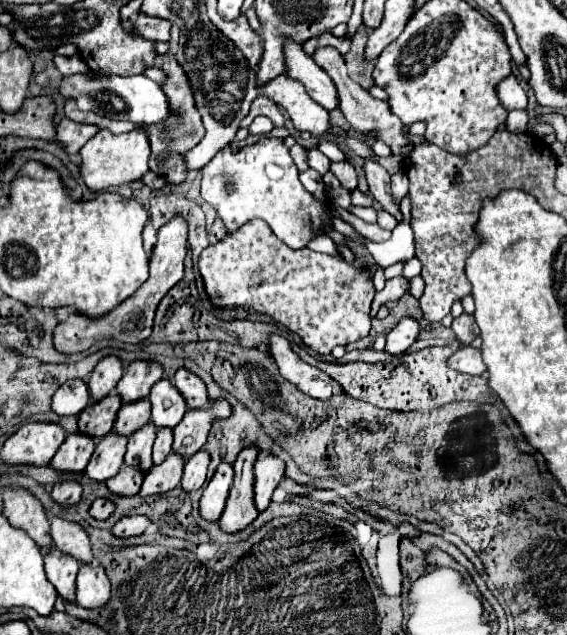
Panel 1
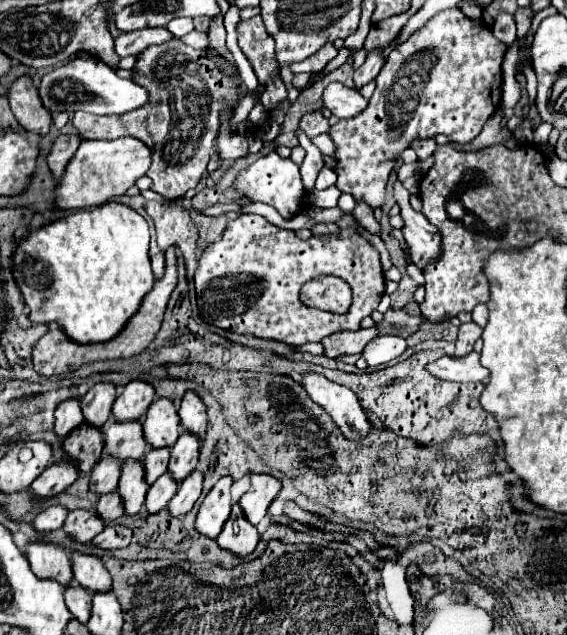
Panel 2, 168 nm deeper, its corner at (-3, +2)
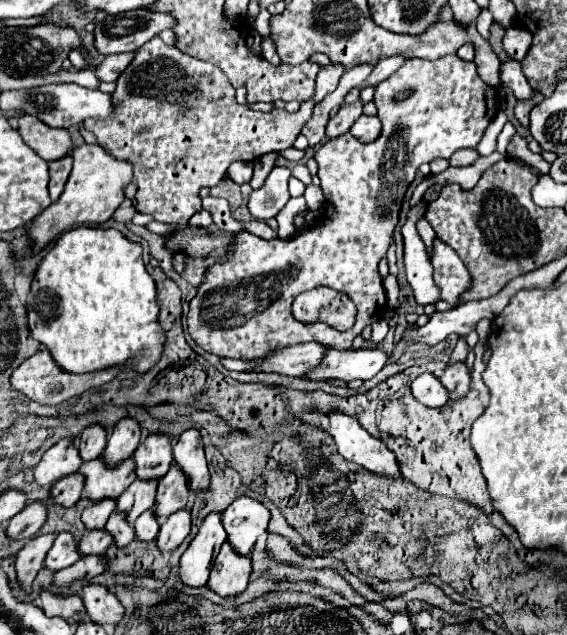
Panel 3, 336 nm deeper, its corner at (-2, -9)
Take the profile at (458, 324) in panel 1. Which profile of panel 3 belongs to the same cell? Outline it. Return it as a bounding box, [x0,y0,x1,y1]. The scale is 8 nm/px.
[441,364,471,402]

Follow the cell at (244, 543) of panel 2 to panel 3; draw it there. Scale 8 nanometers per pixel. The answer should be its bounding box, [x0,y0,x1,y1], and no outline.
[207,542,251,598]

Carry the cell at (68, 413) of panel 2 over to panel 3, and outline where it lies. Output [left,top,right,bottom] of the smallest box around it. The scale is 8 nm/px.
[35,438,83,486]

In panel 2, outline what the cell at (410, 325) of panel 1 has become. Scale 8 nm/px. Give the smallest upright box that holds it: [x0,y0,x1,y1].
[364,333,406,367]

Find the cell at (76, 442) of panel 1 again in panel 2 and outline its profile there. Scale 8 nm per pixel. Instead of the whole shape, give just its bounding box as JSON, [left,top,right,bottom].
[30,457,80,497]

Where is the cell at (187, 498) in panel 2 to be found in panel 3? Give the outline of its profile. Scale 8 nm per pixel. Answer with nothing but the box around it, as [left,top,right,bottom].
[157,510,191,554]

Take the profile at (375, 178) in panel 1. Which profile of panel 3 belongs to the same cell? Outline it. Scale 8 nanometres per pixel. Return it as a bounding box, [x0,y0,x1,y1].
[431,238,471,306]

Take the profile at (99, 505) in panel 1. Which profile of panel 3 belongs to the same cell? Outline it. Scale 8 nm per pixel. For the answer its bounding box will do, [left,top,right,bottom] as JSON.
[43,532,81,572]

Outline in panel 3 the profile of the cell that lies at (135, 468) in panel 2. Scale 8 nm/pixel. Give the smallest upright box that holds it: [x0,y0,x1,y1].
[105,512,135,548]

